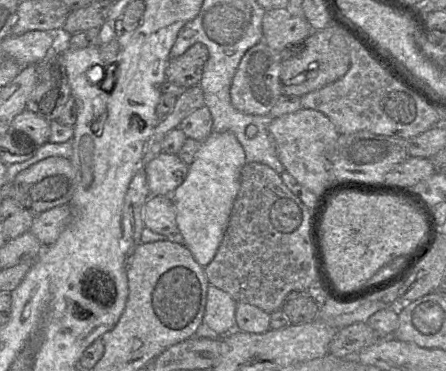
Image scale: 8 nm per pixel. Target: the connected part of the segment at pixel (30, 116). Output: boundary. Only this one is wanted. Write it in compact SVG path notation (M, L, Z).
M25 109L13 119L11 131L13 135L23 134L25 141L20 139L18 143L30 144L31 141L34 150L49 142L51 128L50 122Z

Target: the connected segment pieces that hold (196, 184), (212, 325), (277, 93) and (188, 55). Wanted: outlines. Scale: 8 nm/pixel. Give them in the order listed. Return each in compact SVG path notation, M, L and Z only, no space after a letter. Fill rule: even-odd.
M212 132L201 142L194 161L189 165L185 180L170 196L184 246L203 268L213 260L223 239L240 188L241 171L245 163L244 149L232 132Z
M208 286L203 324L213 330L218 338L236 330L236 303L229 294Z
M260 41L241 58L233 77L230 96L232 105L240 112L250 115L266 115L282 94L281 65L286 52L279 52Z
M193 44L183 54L169 60L165 70L166 80L185 88L199 85L208 54L205 44Z

